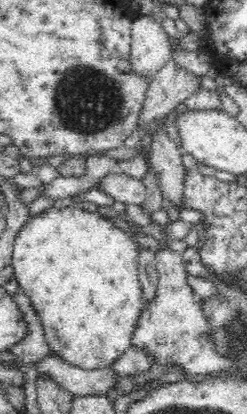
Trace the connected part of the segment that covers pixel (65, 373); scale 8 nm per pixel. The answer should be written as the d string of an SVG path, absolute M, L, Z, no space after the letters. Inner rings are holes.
M55 353L45 355L41 361L37 361L35 370L39 375L49 376L74 396L105 395L116 383L115 372L111 366L84 370L67 363Z

